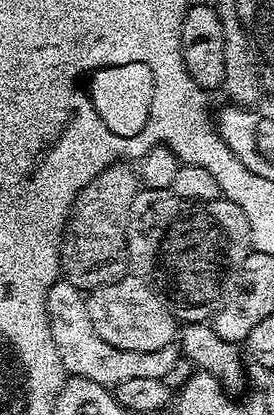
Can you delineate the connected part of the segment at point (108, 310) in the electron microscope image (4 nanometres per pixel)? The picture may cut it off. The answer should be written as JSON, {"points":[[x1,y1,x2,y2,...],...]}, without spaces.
{"points":[[125,275,119,277,114,283,103,285,91,290,85,296,86,315,90,315,90,324,94,327,94,335,110,347,118,347,122,351,158,351,158,347,173,344,178,337,178,322,166,307,142,283,142,279]]}

